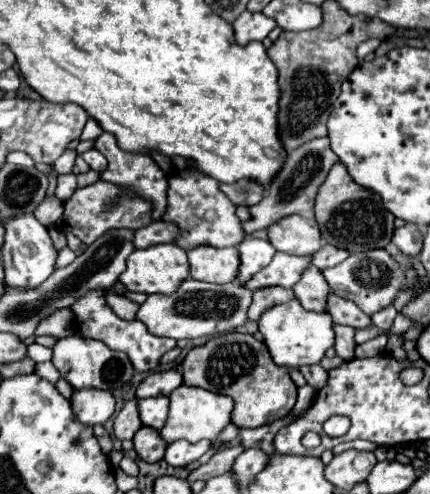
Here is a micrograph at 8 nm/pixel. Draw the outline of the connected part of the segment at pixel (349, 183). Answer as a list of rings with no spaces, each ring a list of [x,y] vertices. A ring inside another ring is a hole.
[[[342,163],[332,165],[332,171],[328,173],[324,187],[320,187],[318,191],[314,213],[316,213],[320,233],[328,239],[328,243],[334,247],[342,247],[350,253],[386,249],[392,241],[394,215],[382,205],[378,193],[354,183],[354,179],[348,175]]]

